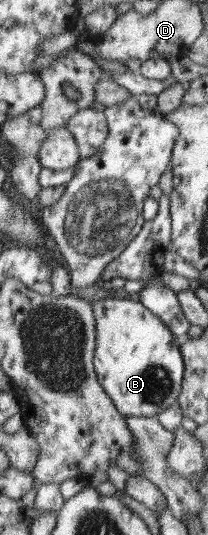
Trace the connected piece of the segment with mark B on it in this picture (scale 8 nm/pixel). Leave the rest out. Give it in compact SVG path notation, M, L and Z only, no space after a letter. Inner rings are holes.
M135 297L133 299L107 298L94 302L94 320L97 321L97 354L94 355L94 367L97 367L98 379L106 393L113 400L114 407L126 417L156 416L177 403L182 385L182 363L180 347L170 327L153 315Z

